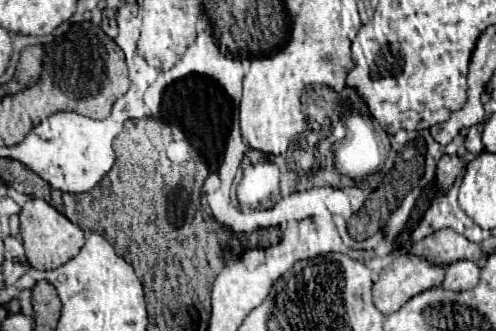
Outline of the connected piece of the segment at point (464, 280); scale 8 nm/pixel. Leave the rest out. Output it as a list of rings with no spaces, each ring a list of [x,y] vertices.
[[[457,261],[447,265],[443,289],[451,291],[467,291],[473,289],[479,281],[479,267],[475,261]]]

